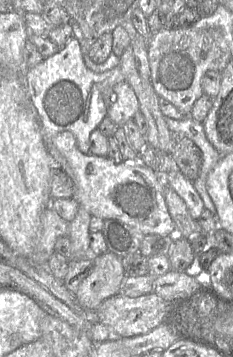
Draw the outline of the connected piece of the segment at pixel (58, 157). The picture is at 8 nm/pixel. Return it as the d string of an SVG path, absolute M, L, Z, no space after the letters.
M72 38L56 54L26 72L27 91L40 121L46 149L53 161L71 178L72 171L67 160L54 146L54 138L60 132L70 131L76 138L78 149L83 154L90 153L90 134L107 114L104 91L123 81L124 75L119 66L102 73L91 71L85 65L77 38Z

